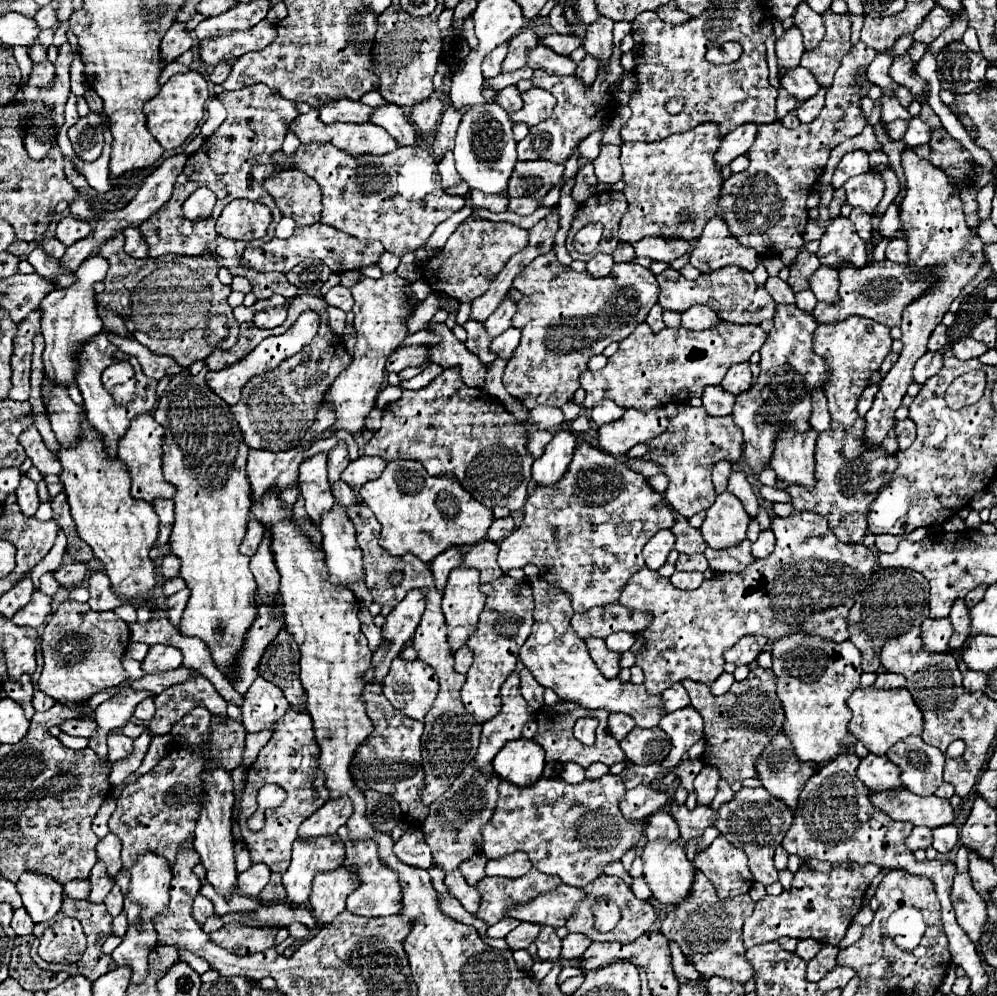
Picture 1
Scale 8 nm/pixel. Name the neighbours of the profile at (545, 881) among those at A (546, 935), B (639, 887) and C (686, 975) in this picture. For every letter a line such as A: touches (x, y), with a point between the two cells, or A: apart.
A: apart
B: apart
C: apart

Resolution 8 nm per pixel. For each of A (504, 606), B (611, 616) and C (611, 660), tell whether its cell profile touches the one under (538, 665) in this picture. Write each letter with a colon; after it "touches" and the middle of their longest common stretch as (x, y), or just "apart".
A: touches (532, 617)
B: touches (574, 629)
C: touches (596, 664)

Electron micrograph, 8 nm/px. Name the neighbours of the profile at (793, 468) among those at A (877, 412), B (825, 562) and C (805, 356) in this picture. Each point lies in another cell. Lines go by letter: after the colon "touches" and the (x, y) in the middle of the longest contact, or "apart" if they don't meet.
A: apart
B: apart
C: touches (776, 436)

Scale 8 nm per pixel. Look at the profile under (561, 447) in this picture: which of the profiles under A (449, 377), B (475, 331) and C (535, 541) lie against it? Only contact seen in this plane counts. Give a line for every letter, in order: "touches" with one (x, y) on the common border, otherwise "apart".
A: touches (531, 468)
B: apart
C: touches (564, 472)

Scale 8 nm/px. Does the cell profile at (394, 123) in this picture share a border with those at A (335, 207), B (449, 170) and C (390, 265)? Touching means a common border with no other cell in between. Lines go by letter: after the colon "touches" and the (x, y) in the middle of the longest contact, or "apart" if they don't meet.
A: touches (408, 145)
B: apart
C: apart

